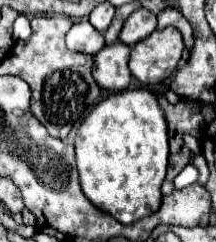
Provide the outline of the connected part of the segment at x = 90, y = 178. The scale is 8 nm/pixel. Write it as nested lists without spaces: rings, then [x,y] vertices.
[[[126,89],[100,101],[80,125],[74,147],[82,191],[100,211],[128,225],[160,207],[160,187],[168,168],[168,129],[152,91]]]

